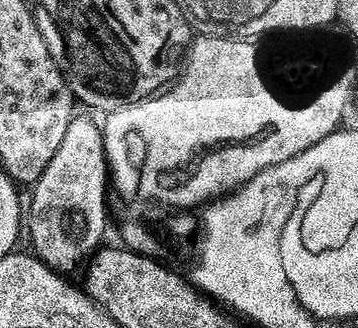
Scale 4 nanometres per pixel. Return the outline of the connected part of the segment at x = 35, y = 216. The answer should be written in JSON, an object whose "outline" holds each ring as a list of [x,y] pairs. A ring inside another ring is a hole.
{"outline":[[[77,116],[69,124],[69,133],[65,136],[57,156],[53,158],[53,164],[49,164],[45,176],[41,176],[41,180],[35,183],[31,210],[29,206],[30,249],[35,257],[40,258],[55,273],[71,276],[74,270],[82,271],[85,264],[90,263],[104,245],[103,237],[107,234],[107,186],[109,190],[109,167],[103,126],[91,118]]]}

